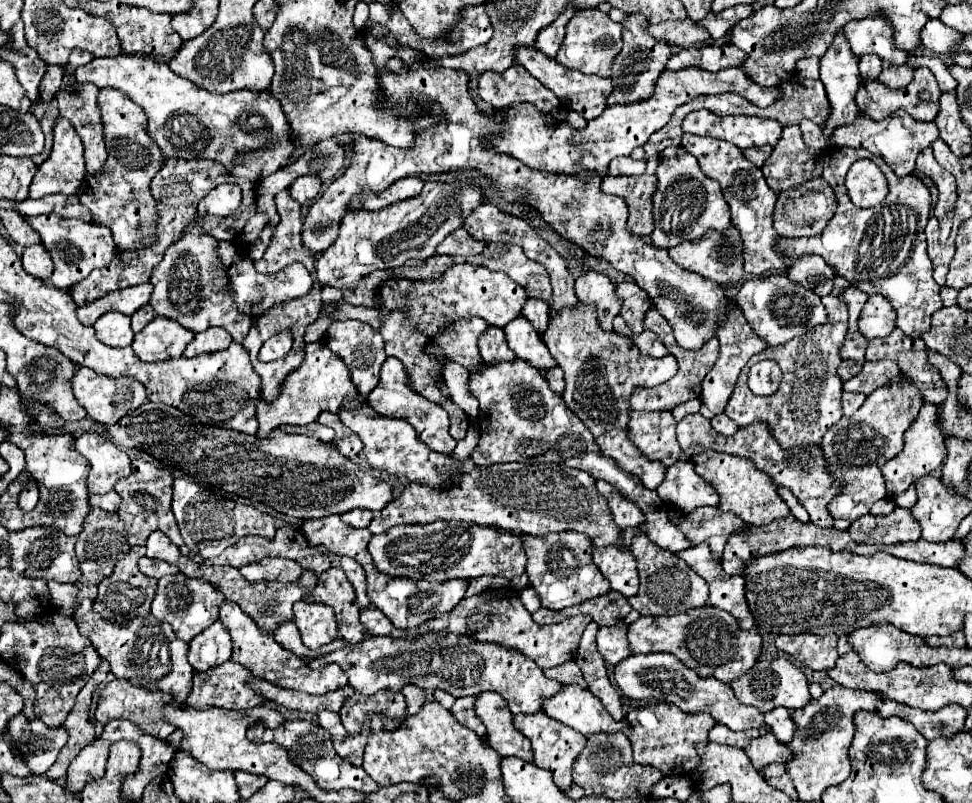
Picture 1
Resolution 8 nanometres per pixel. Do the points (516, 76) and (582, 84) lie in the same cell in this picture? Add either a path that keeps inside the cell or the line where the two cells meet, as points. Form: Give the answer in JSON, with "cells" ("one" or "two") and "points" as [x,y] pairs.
{"cells":"two","points":[[516,64],[525,67],[535,79],[538,79],[538,82],[541,82],[547,89],[553,91],[559,98],[560,108]]}

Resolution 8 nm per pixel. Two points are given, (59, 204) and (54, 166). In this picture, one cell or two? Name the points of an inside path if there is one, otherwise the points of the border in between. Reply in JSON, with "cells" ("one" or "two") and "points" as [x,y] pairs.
{"cells":"two","points":[[28,198],[37,200],[54,194],[78,194]]}

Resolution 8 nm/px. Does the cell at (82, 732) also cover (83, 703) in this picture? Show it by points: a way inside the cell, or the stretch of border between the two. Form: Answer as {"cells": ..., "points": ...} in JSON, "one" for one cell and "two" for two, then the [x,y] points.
{"cells":"one","points":[[81,718]]}

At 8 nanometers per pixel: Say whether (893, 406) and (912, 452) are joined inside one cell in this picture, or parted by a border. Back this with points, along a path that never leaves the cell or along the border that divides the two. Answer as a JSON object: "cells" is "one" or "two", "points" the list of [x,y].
{"cells":"two","points":[[887,463],[887,461],[894,459],[902,451],[905,444],[904,434],[915,422],[915,419],[917,419],[917,415],[923,405]]}

